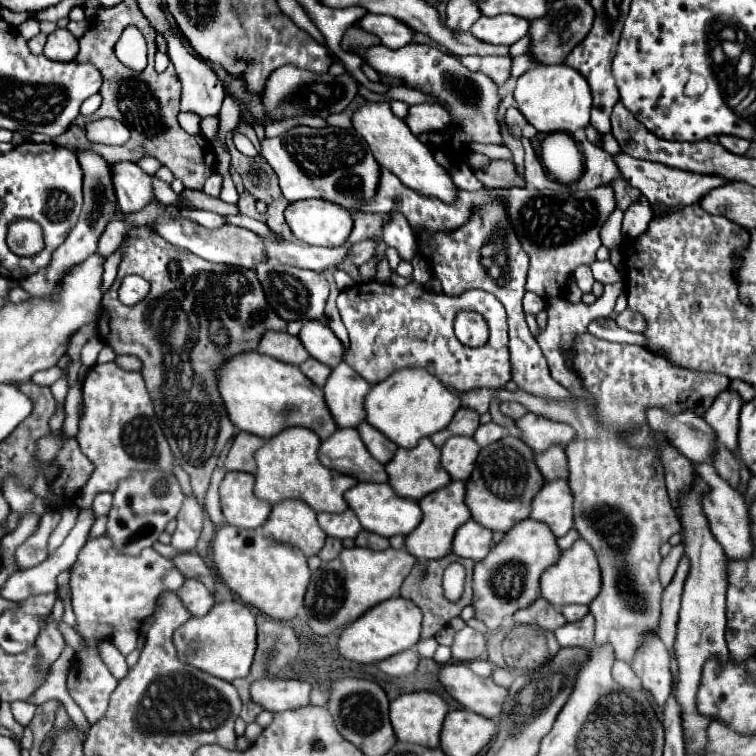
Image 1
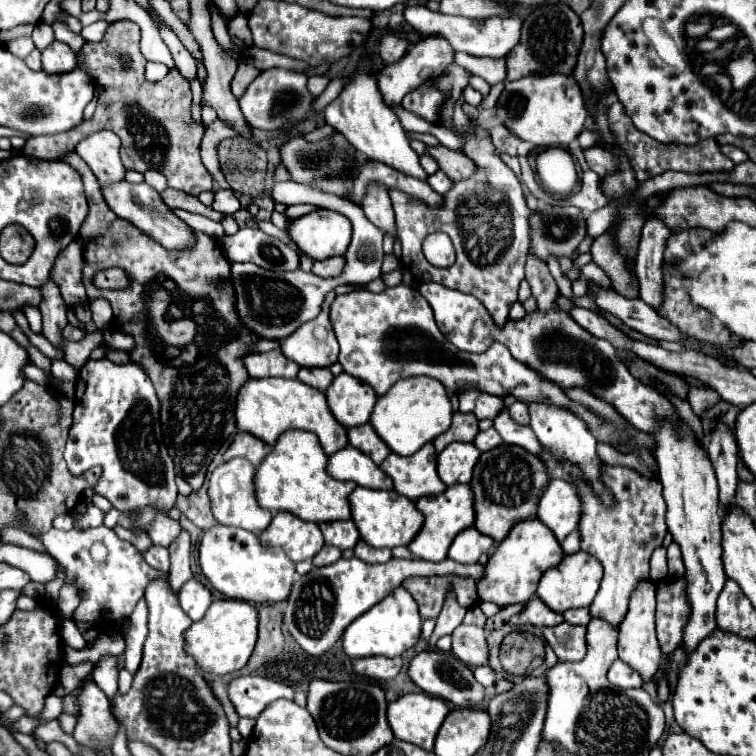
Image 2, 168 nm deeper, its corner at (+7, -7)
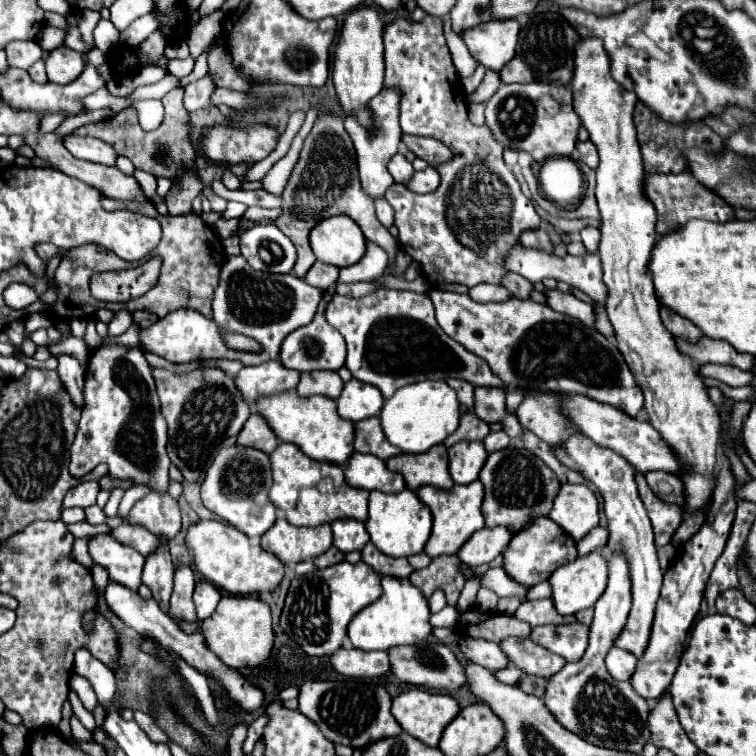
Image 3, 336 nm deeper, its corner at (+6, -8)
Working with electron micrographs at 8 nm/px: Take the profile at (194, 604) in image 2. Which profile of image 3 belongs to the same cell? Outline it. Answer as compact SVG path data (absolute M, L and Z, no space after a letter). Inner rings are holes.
M208 580L198 582L196 590L194 590L194 604L196 604L198 620L206 620L216 610L220 598L222 598L222 594L212 582L208 582Z

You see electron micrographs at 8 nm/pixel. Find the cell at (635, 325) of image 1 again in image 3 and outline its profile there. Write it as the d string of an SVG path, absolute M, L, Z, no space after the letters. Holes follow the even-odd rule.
M702 377L702 379L707 387L716 387L720 389L725 396L734 401L750 401L754 395L755 388L751 385L733 388L712 378Z

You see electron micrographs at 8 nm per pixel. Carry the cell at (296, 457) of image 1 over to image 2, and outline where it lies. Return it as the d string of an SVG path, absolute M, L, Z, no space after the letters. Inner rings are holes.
M285 431L277 443L273 445L271 453L261 461L257 473L255 473L255 495L257 495L257 503L273 513L277 511L289 511L293 515L297 515L303 521L339 521L339 519L351 519L349 513L349 503L347 503L347 495L351 495L351 491L357 487L351 481L335 481L331 477L325 475L323 467L327 463L327 455L323 453L323 449L319 447L319 439L315 439L315 435L307 433L307 431Z

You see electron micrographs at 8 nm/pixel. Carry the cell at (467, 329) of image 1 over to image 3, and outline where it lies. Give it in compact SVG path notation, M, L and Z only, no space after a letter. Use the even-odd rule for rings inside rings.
M430 290L440 328L466 350L488 362L492 372L508 386L522 390L552 390L588 396L636 416L642 392L616 344L580 320L552 312L534 300L508 298L504 302L474 302L456 292Z

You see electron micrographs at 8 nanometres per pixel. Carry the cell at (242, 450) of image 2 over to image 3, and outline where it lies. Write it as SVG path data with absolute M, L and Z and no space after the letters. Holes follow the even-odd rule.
M252 412L250 418L246 420L242 432L238 434L238 444L250 446L250 448L260 448L262 452L272 454L272 450L280 444L280 440L272 432L272 428L264 420L264 416L260 416L258 412Z

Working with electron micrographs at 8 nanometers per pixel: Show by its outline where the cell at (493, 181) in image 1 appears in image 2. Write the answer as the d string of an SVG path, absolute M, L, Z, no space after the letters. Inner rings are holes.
M443 145L431 147L431 149L427 149L427 151L437 159L441 171L445 171L447 177L453 179L455 183L457 183L459 179L469 179L469 177L475 173L475 169L477 169L475 163L473 163L467 155L455 153L455 151L451 151L451 149L443 147Z

